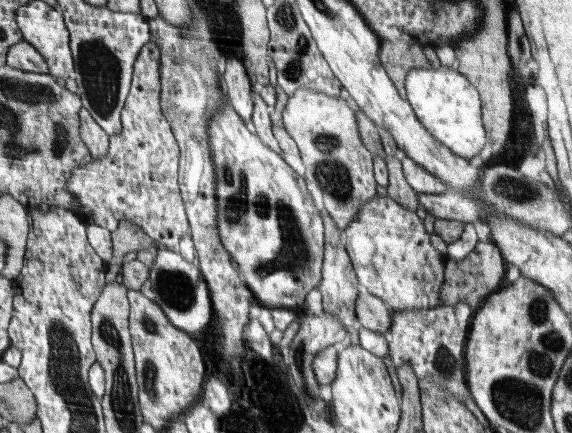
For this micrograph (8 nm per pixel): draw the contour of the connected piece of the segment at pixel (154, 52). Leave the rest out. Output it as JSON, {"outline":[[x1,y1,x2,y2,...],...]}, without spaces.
{"outline":[[151,36,139,52,134,62,134,73,130,91,128,92,124,107,120,112,122,122,121,134,110,136,109,149,103,158,75,169,71,173,71,179,66,184,66,190,73,194,73,198,81,204,74,213,87,225,96,224,115,232,122,220,130,220,143,229,152,240,168,249,178,251,179,238,189,234,189,223,186,216,183,198,179,188,179,158,180,148,175,140,172,124,163,112,162,102,162,79,160,78,160,58,162,52,156,40]]}

